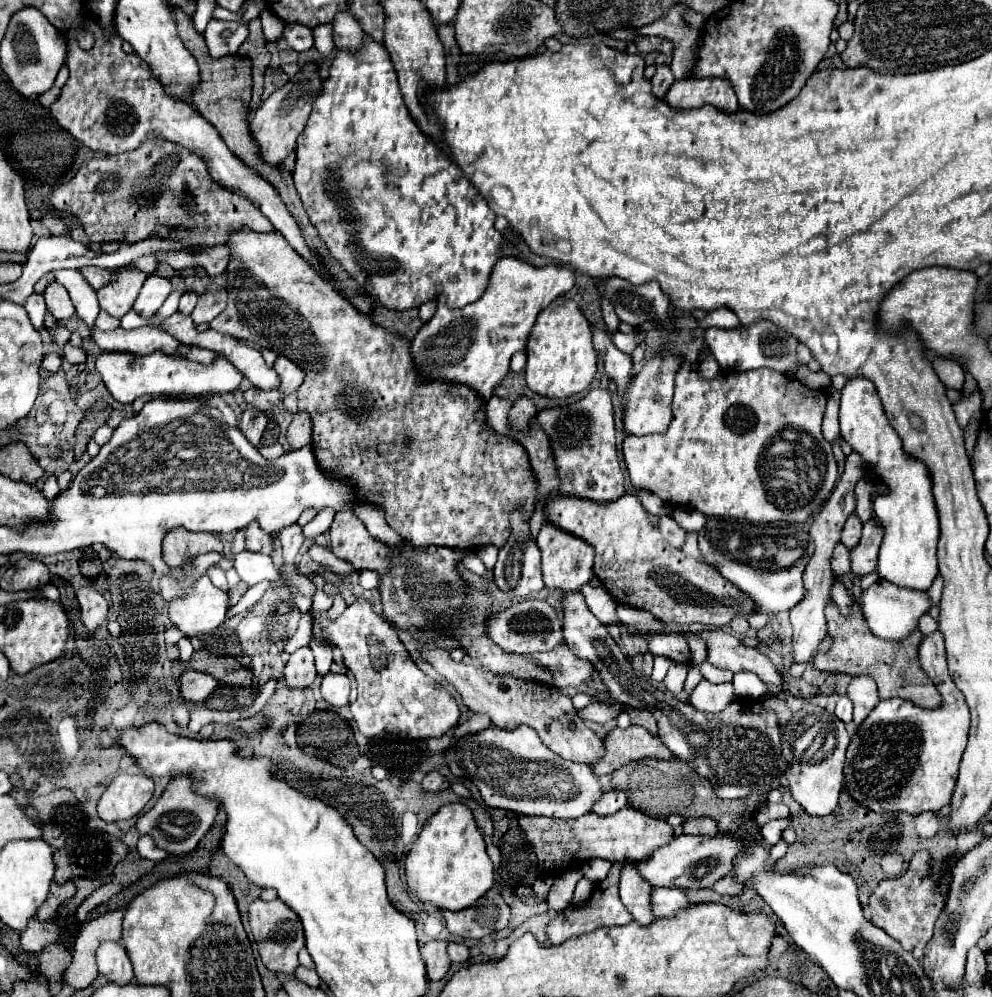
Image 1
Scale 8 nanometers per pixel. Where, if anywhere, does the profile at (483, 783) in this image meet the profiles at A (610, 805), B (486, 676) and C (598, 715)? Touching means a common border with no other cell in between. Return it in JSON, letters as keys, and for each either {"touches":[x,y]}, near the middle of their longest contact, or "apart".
{"A":{"touches":[597,801]},"B":{"touches":[542,742]},"C":"apart"}

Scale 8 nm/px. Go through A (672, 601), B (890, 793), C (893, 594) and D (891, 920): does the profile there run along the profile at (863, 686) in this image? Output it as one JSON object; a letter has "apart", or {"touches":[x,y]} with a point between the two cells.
{"A":"apart","B":{"touches":[869,712]},"C":"apart","D":"apart"}

